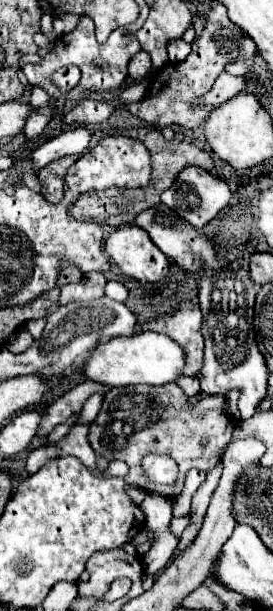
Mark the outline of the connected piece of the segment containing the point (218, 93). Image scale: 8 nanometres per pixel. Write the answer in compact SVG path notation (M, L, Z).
M221 73L211 89L211 93L207 93L207 97L199 99L203 103L211 103L211 105L223 105L225 101L233 99L235 95L239 95L245 87L245 77L235 77L229 73Z

